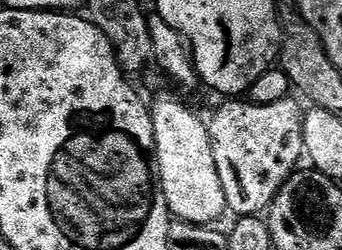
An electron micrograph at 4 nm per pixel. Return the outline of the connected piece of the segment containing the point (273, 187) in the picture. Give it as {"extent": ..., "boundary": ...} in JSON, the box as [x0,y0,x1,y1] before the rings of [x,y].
{"extent":[207,97,304,216],"boundary":[[[289,97],[273,105],[258,105],[246,99],[228,99],[207,120],[215,168],[233,216],[263,214],[282,185],[295,174],[304,157],[303,108]]]}

